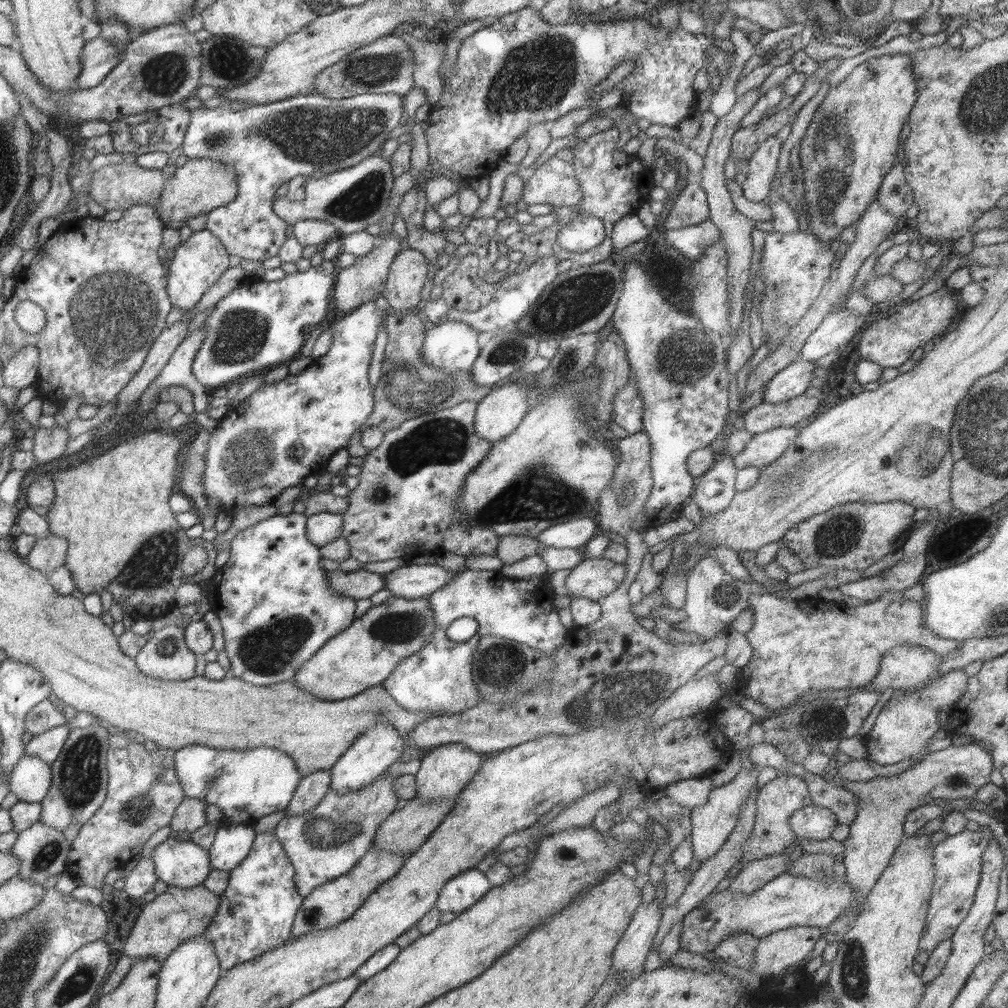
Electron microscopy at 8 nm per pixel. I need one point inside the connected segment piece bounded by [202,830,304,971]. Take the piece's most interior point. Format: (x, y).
(255, 911)

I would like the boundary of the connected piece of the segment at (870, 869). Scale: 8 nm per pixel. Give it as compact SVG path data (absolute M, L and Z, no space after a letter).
M976 742L958 746L950 745L943 750L930 752L917 762L913 768L893 776L875 777L863 782L841 781L842 788L857 799L857 812L851 824L848 824L848 837L842 842L844 846L843 863L845 879L854 896L861 905L849 905L828 927L823 928L822 937L827 944L840 942L852 927L854 918L860 914L870 888L893 855L903 835L905 815L914 808L931 804L935 799L949 801L952 799L973 799L979 788L990 782L993 771L991 755L983 751Z

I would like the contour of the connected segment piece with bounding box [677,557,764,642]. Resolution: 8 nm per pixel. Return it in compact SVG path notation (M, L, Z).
M702 557L688 573L686 578L686 597L682 606L685 618L677 624L679 630L694 632L698 642L711 640L720 636L724 626L748 605L748 598L752 594L763 594L764 586L757 581L748 583L734 579L729 573L723 571L721 565L714 558Z

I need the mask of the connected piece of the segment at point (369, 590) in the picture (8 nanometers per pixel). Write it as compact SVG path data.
M362 568L348 573L327 571L326 581L330 590L355 600L369 599L384 586L381 574L371 573Z

